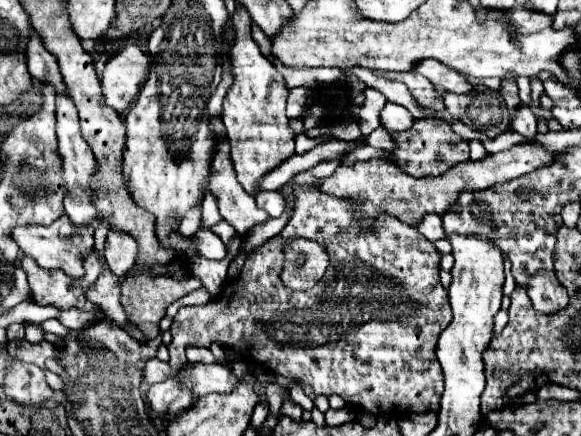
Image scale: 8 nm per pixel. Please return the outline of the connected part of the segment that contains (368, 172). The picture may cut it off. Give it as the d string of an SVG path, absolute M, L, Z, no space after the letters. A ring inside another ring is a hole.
M537 143L513 145L511 149L489 155L483 161L467 161L455 165L441 177L423 177L423 179L415 179L409 177L407 173L401 173L401 169L397 169L397 165L389 161L379 161L379 159L355 161L353 165L339 165L331 177L319 183L319 189L328 195L347 199L351 205L359 205L357 211L365 213L365 217L361 219L365 227L373 223L377 213L389 213L399 221L405 221L407 225L415 227L421 223L421 219L427 213L437 213L437 215L447 213L451 205L457 203L457 197L465 191L481 191L505 181L513 181L521 175L551 165L551 161L557 161L557 153L547 151Z

